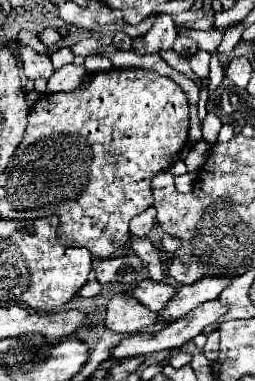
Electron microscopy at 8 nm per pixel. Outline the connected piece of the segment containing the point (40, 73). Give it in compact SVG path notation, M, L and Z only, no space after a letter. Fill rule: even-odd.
M20 46L18 48L20 60L22 60L22 68L26 78L36 80L36 78L50 78L54 74L50 56L46 54L38 54L36 50L32 50L30 46Z

